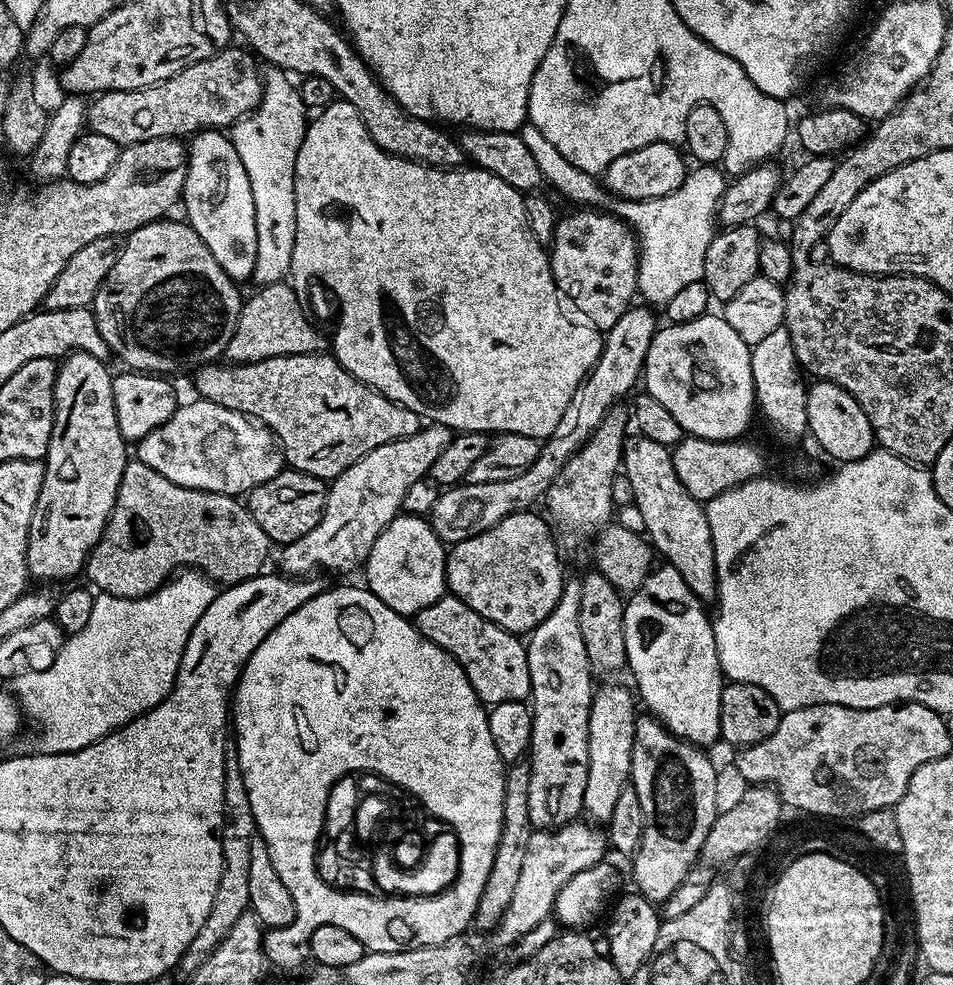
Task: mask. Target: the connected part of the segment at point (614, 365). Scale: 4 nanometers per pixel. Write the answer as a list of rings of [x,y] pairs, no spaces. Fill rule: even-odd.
[[[633,306],[614,322],[614,326],[603,337],[604,348],[600,351],[598,362],[593,366],[588,377],[578,386],[570,406],[566,406],[566,414],[562,416],[551,437],[541,447],[538,458],[522,474],[512,476],[508,480],[470,484],[461,482],[448,487],[437,495],[430,513],[430,523],[434,534],[445,546],[453,546],[464,539],[474,538],[483,531],[497,526],[508,515],[515,512],[527,512],[535,509],[536,503],[543,501],[548,495],[548,488],[558,478],[562,466],[570,462],[570,458],[587,442],[590,434],[602,422],[604,415],[617,407],[620,400],[635,384],[642,380],[646,354],[650,350],[650,342],[656,337],[658,323],[651,307]]]

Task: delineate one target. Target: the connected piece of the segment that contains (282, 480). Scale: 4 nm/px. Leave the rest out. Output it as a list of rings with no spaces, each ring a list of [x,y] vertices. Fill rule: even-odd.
[[[285,470],[274,474],[270,482],[262,482],[262,486],[254,486],[246,493],[248,513],[266,530],[269,541],[273,545],[283,546],[302,538],[302,534],[310,534],[324,513],[328,489],[325,481],[319,480],[305,472]]]

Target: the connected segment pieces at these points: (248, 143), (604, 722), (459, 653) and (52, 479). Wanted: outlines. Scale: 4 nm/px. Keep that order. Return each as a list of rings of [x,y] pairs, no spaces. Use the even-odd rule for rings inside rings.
[[[265,67],[262,72],[264,93],[260,104],[248,116],[242,117],[230,129],[230,139],[242,166],[246,166],[246,178],[250,178],[250,194],[254,197],[255,230],[257,231],[258,251],[255,254],[255,266],[252,280],[255,285],[266,286],[281,283],[292,270],[293,244],[296,237],[296,203],[294,202],[294,166],[298,150],[302,146],[304,129],[310,123],[300,89],[293,77],[282,68]]]
[[[604,682],[595,689],[588,723],[588,773],[584,812],[592,822],[607,822],[614,814],[622,790],[629,787],[632,775],[632,747],[638,719],[638,700],[631,687],[623,688],[616,682]]]
[[[451,594],[438,598],[434,606],[426,606],[414,617],[414,623],[427,640],[449,652],[462,666],[466,678],[470,678],[470,686],[474,686],[474,694],[478,694],[484,705],[527,701],[531,697],[528,649],[519,635],[488,621]]]
[[[73,352],[59,361],[56,369],[56,381],[54,382],[54,422],[52,423],[52,433],[48,443],[48,452],[43,458],[44,477],[42,478],[42,490],[38,494],[38,502],[32,511],[32,521],[28,531],[28,574],[36,582],[52,582],[48,580],[68,580],[71,576],[76,576],[85,571],[88,555],[95,548],[96,543],[102,538],[104,527],[108,524],[108,519],[112,513],[112,507],[118,494],[118,486],[122,482],[122,474],[126,470],[130,459],[130,452],[126,449],[126,442],[118,430],[118,418],[114,414],[114,390],[112,389],[113,373],[108,372],[107,363],[104,360],[94,358],[85,352]]]

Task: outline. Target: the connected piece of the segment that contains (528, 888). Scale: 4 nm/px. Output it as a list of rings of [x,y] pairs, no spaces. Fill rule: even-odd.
[[[573,822],[561,828],[533,831],[526,859],[522,862],[522,874],[514,894],[510,898],[510,906],[506,906],[506,914],[502,914],[499,924],[494,929],[496,940],[500,944],[515,945],[522,934],[527,934],[538,926],[538,922],[549,919],[553,915],[555,900],[559,891],[570,882],[574,874],[587,870],[596,863],[603,861],[606,854],[606,836],[599,827],[591,823]]]

